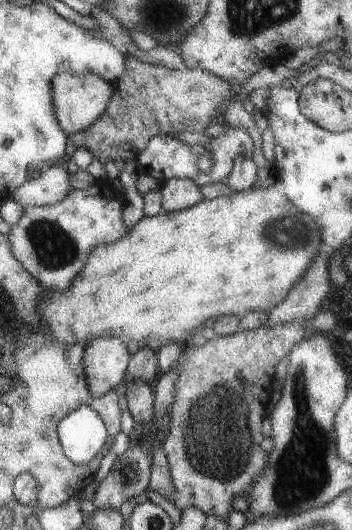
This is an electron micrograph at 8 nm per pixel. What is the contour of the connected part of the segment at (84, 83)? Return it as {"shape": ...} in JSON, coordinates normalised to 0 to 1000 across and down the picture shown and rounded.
{"shape":[[[196,136],[159,140],[145,151],[145,200],[151,200],[151,219],[185,257],[202,257],[216,249],[230,249],[236,242],[259,238],[293,206],[307,200],[307,189],[324,174],[321,158],[298,155],[276,140],[247,140],[213,143]]]}

